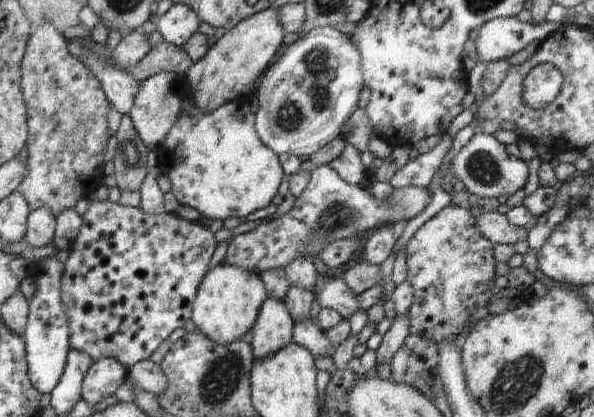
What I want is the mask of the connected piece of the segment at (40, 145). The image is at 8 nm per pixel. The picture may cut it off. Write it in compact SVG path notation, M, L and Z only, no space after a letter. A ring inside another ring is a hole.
M45 23L32 32L20 64L20 88L26 104L28 159L26 171L16 190L28 202L30 212L47 207L57 218L63 211L74 209L81 198L91 198L105 176L103 148L110 141L109 102L99 79L92 70L67 50L67 40L51 24Z

